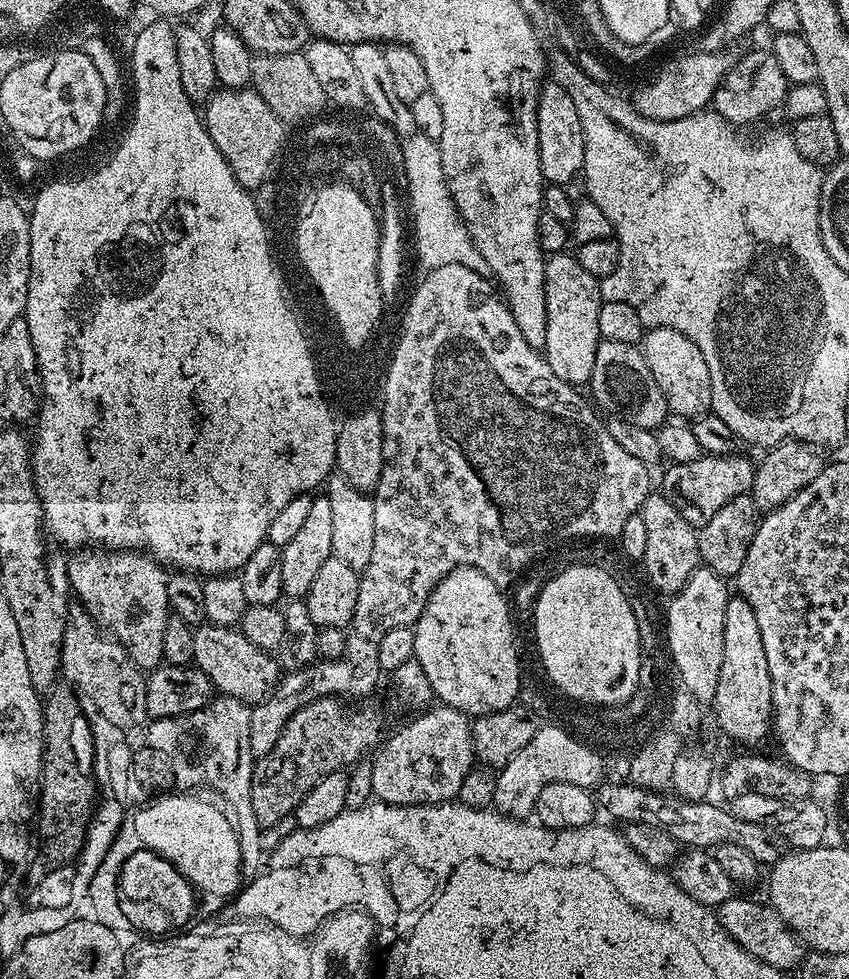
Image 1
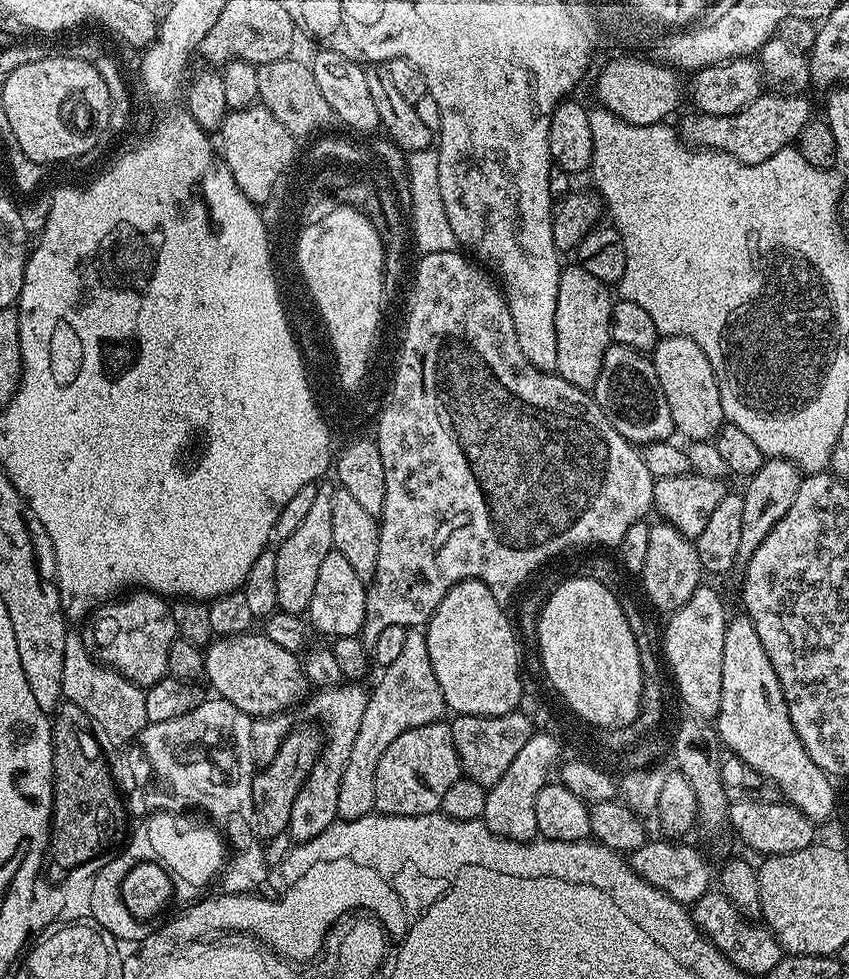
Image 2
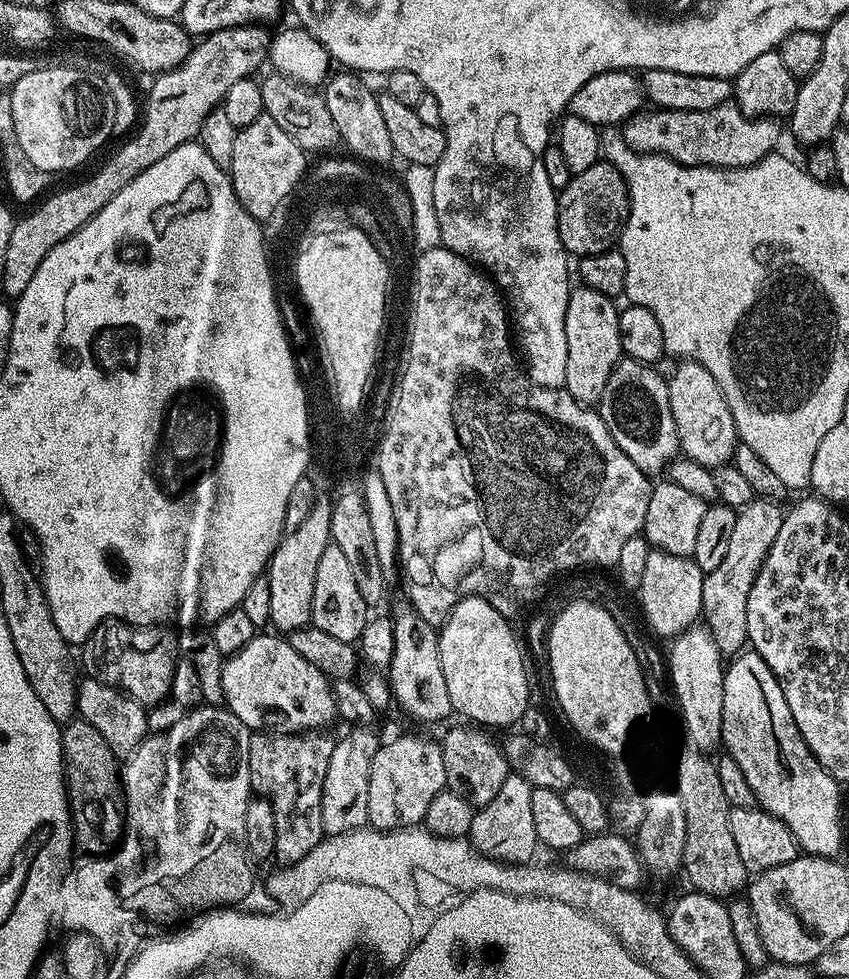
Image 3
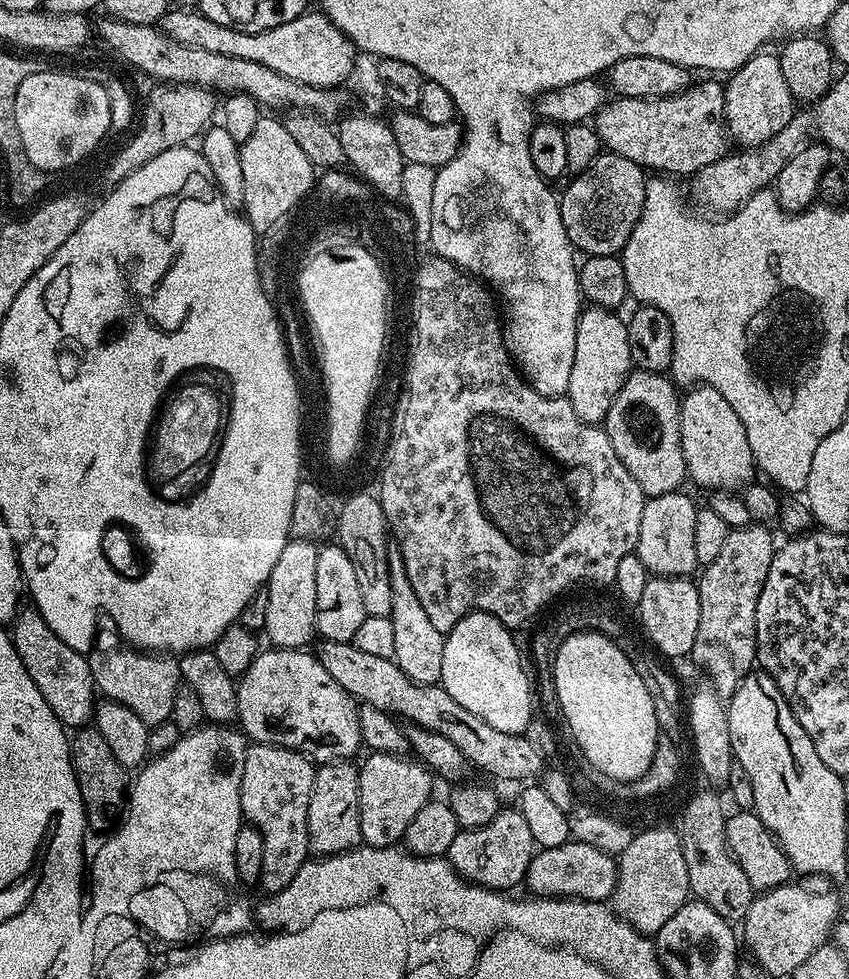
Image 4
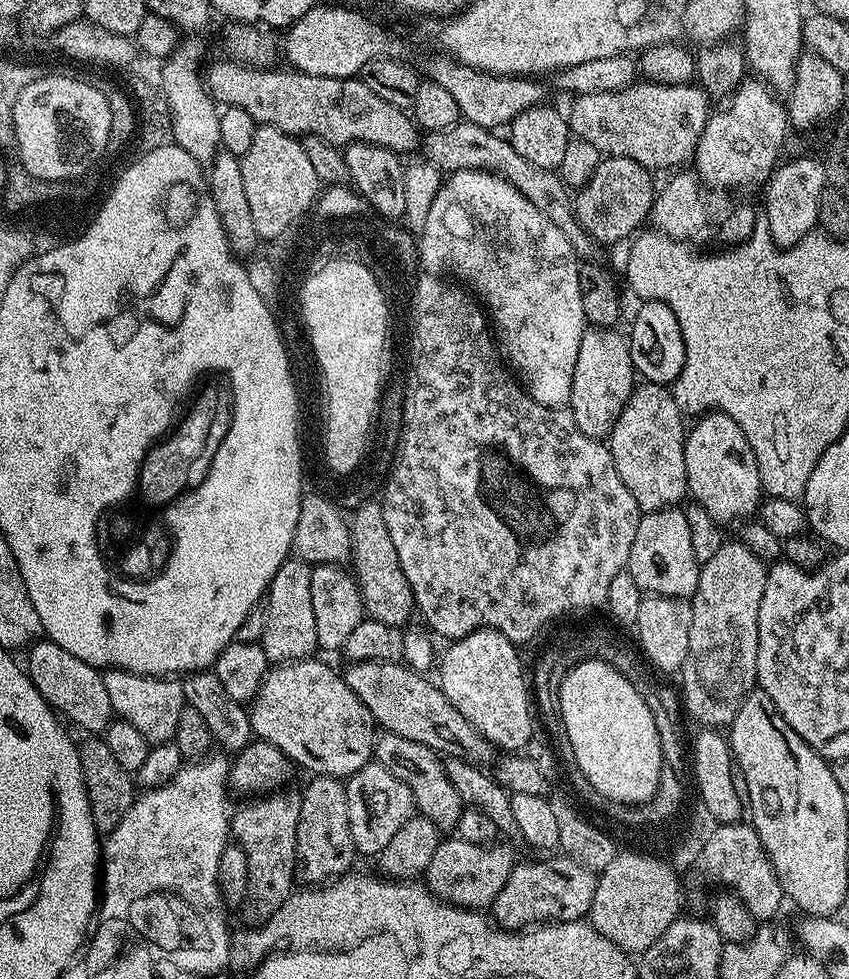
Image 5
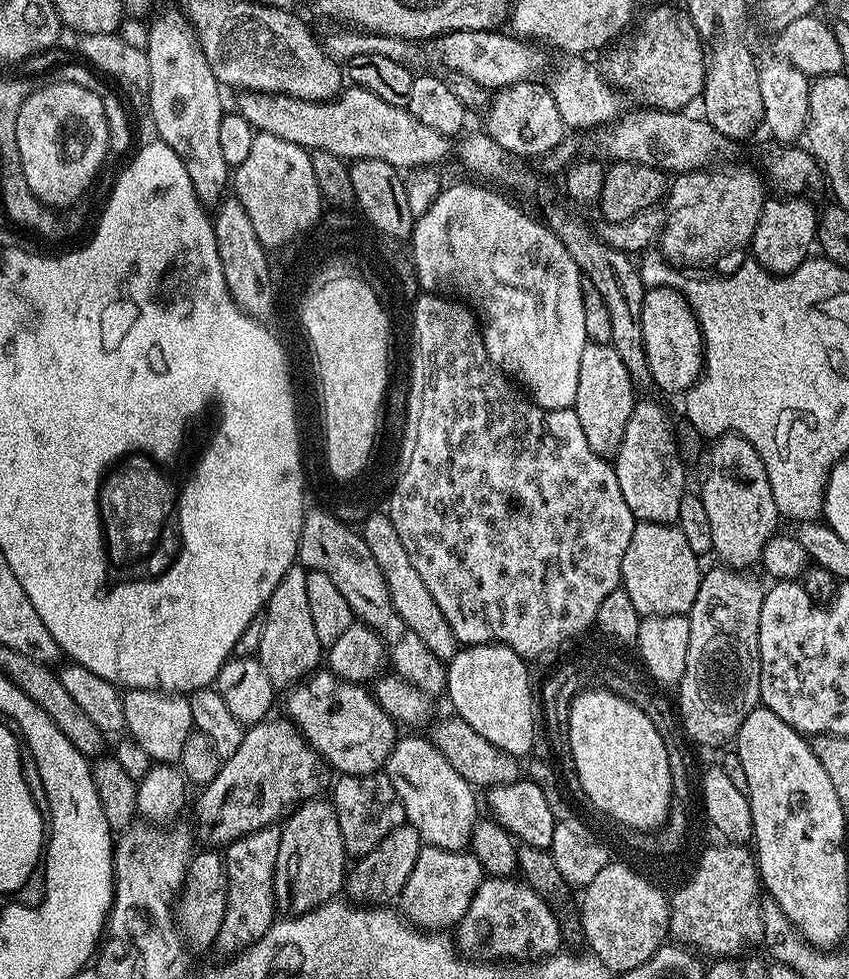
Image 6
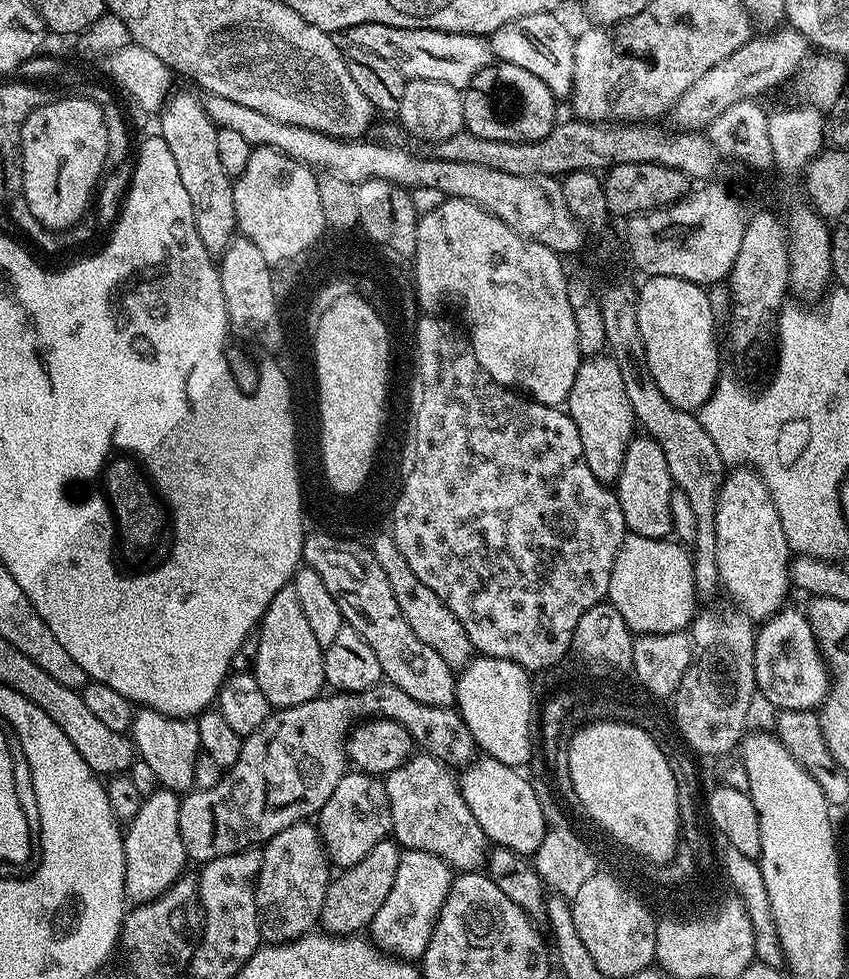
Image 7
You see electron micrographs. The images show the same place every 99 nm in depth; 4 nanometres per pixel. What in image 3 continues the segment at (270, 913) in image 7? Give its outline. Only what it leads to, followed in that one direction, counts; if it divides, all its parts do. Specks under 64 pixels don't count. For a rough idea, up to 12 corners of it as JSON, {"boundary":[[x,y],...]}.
{"boundary":[[353,727],[332,748],[322,794],[328,836],[368,824],[381,737]]}

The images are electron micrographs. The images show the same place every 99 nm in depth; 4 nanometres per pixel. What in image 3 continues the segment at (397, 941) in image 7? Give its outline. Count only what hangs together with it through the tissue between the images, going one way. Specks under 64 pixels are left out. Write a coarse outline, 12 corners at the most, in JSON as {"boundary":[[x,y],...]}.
{"boundary":[[509,774],[498,798],[473,811],[479,854],[527,865],[538,841],[532,789]]}

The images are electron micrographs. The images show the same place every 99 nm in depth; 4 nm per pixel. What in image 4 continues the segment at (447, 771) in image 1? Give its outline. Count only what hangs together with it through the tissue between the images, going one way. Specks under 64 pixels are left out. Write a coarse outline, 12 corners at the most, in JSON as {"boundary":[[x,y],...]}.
{"boundary":[[415,759],[359,765],[360,839],[391,849],[433,795]]}

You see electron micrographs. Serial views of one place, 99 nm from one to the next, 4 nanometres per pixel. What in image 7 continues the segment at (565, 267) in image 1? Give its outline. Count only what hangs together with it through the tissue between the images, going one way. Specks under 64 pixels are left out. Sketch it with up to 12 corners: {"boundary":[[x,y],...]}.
{"boundary":[[611,355],[581,359],[566,411],[615,485],[638,425]]}

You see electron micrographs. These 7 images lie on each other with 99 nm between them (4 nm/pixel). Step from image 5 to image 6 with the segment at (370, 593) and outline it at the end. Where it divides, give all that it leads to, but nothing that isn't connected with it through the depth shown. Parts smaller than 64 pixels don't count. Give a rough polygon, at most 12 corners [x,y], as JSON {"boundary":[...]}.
{"boundary":[[387,511],[362,535],[398,618],[439,660],[458,641],[442,618]]}

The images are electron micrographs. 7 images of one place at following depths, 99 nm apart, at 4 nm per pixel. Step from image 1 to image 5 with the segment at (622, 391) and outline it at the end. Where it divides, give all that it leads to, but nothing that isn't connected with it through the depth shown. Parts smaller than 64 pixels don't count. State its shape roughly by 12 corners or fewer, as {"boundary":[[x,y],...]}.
{"boundary":[[665,385],[633,387],[612,435],[641,513],[689,495],[684,420]]}

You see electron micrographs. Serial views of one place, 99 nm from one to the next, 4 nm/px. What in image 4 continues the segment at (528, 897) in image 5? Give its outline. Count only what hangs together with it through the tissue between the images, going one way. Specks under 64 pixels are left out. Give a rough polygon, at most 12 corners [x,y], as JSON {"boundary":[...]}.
{"boundary":[[589,844],[540,848],[529,893],[607,901],[617,861]]}

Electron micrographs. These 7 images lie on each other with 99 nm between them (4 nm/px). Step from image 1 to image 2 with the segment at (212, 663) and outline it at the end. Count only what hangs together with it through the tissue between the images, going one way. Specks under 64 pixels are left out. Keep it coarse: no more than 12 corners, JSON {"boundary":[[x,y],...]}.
{"boundary":[[263,634],[213,639],[204,675],[253,718],[309,695],[302,660]]}

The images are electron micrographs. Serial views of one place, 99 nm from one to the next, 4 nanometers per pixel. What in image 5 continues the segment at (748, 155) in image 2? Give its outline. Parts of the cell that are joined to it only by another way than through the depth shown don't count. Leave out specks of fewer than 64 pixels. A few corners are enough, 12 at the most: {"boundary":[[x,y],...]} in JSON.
{"boundary":[[692,82],[576,96],[575,139],[676,170],[710,115]]}

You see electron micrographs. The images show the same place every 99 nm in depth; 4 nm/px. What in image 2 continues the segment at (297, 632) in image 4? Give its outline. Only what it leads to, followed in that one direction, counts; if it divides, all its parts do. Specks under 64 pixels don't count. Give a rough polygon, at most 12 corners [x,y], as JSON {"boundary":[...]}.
{"boundary":[[337,485],[275,549],[278,609],[304,616],[318,566],[334,551]]}

